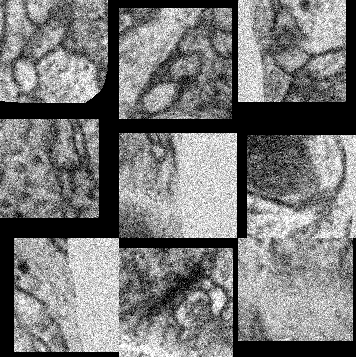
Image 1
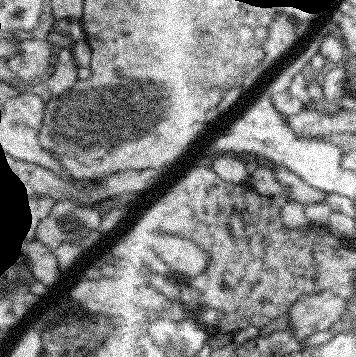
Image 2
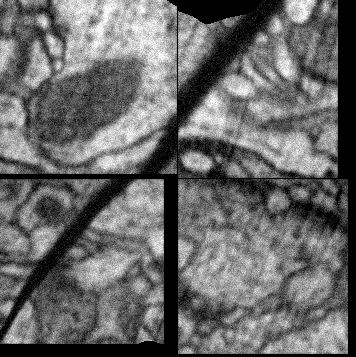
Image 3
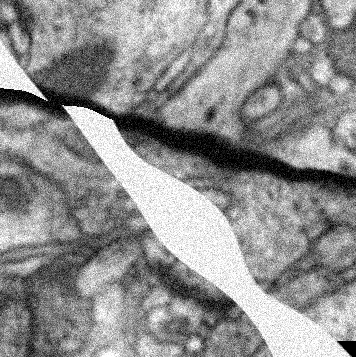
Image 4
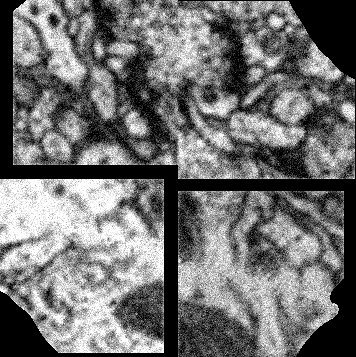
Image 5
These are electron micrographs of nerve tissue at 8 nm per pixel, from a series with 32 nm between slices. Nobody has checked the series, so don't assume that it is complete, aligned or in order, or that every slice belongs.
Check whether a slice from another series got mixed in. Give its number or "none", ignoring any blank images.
none

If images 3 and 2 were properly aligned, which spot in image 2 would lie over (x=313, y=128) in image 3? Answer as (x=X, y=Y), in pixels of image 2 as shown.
(x=345, y=145)

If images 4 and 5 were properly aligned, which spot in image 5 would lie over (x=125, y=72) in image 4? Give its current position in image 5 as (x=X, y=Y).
(x=130, y=277)

